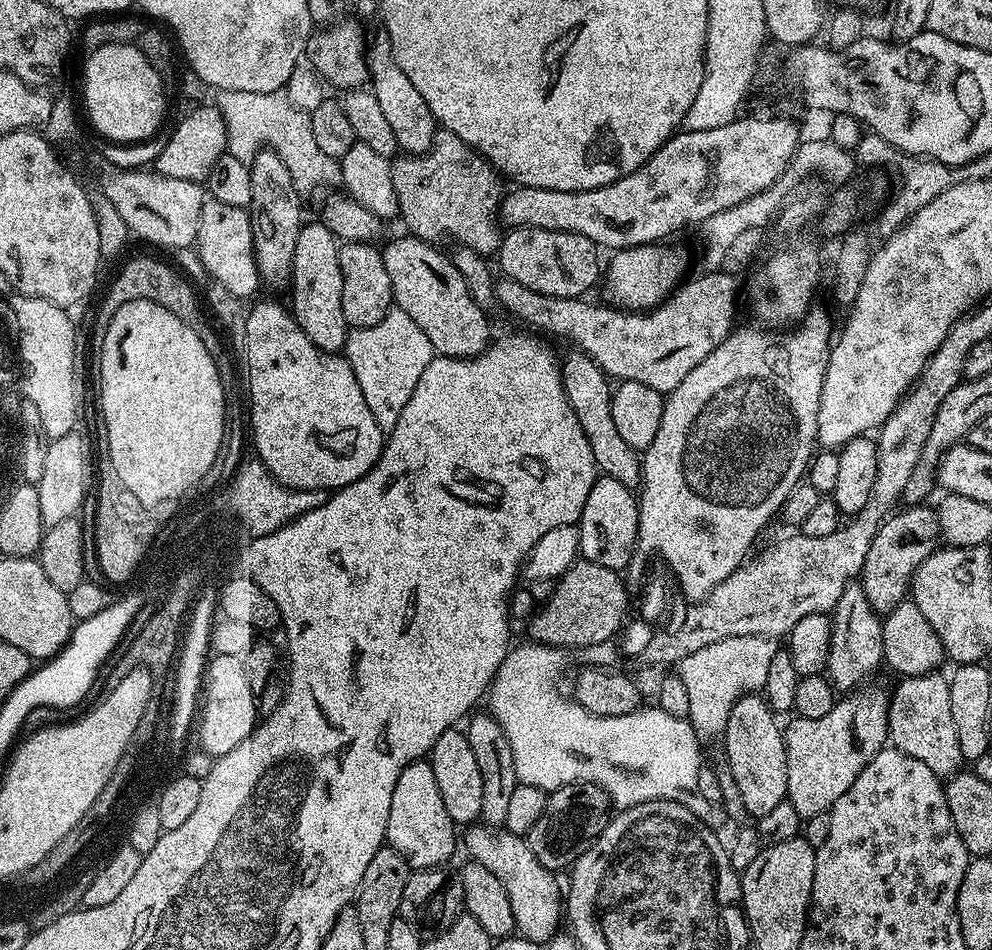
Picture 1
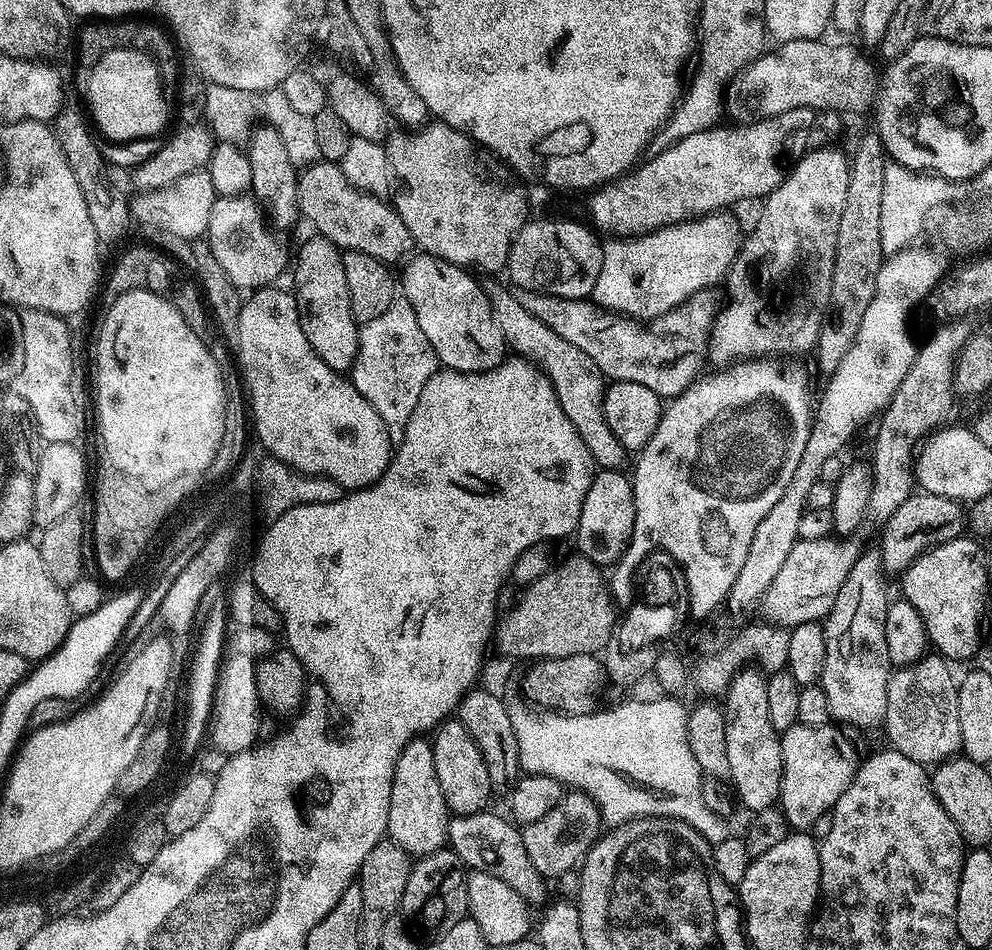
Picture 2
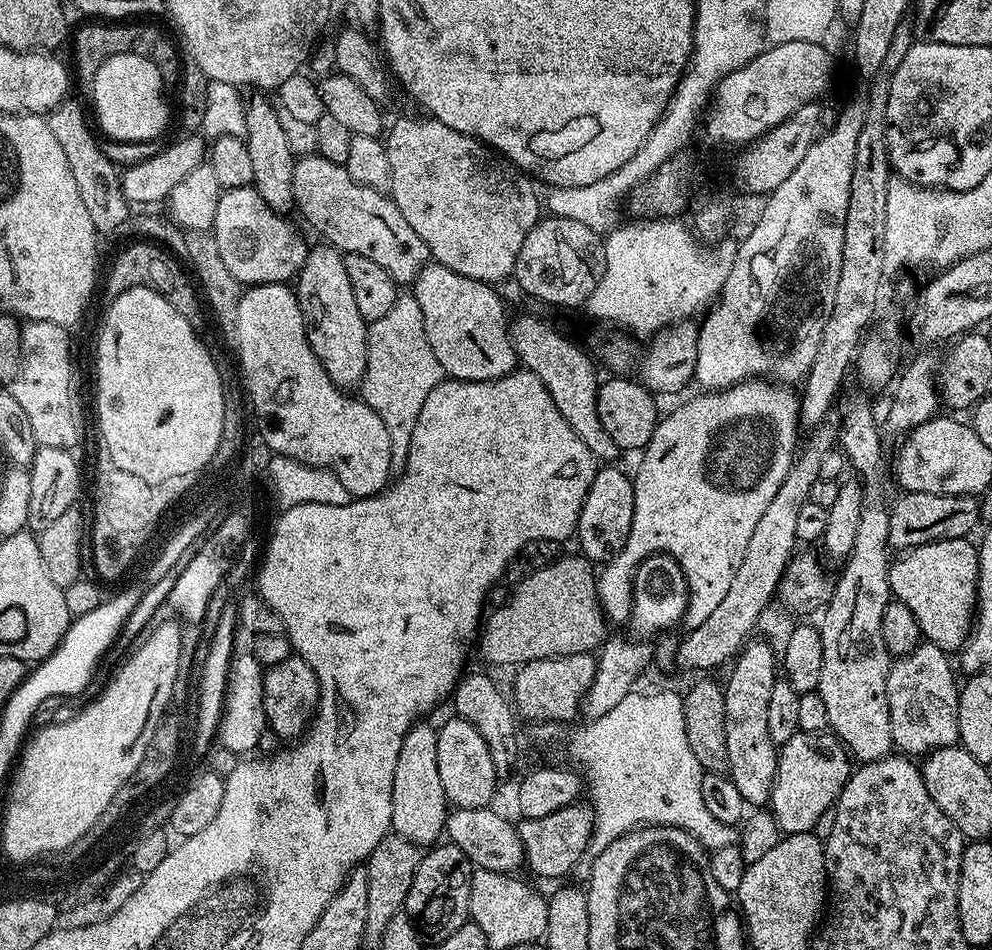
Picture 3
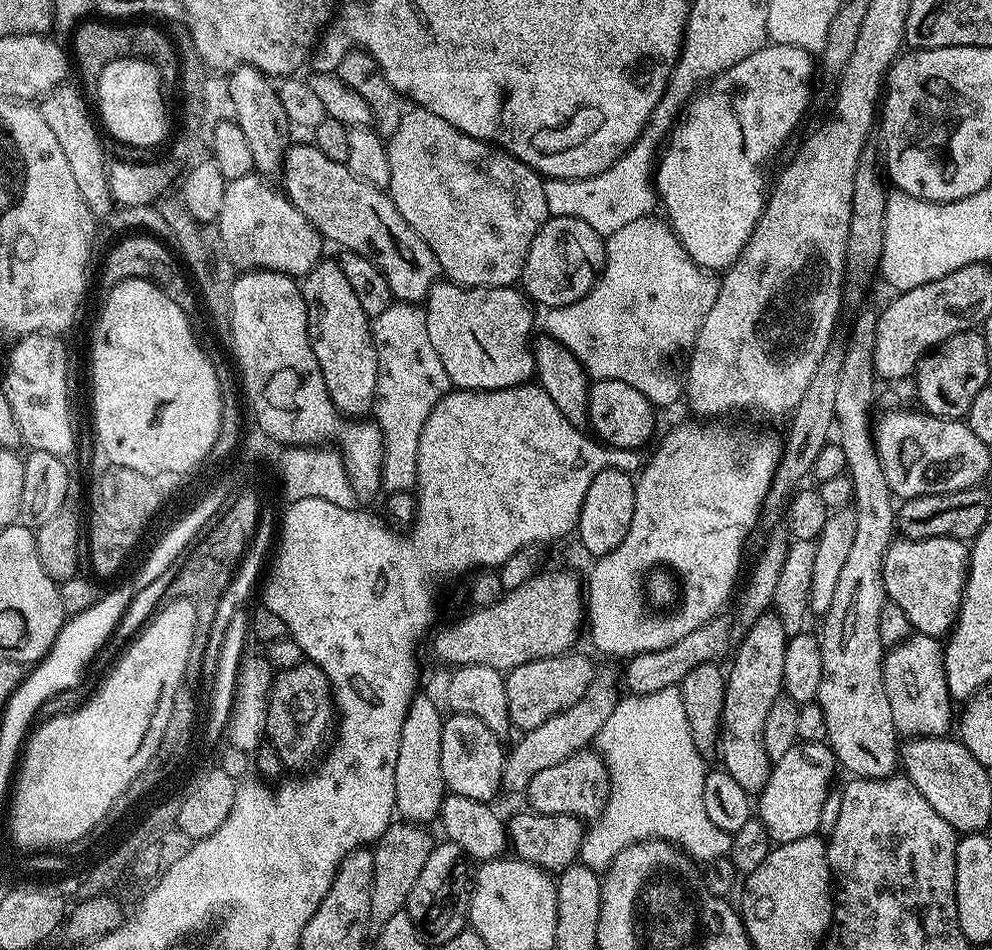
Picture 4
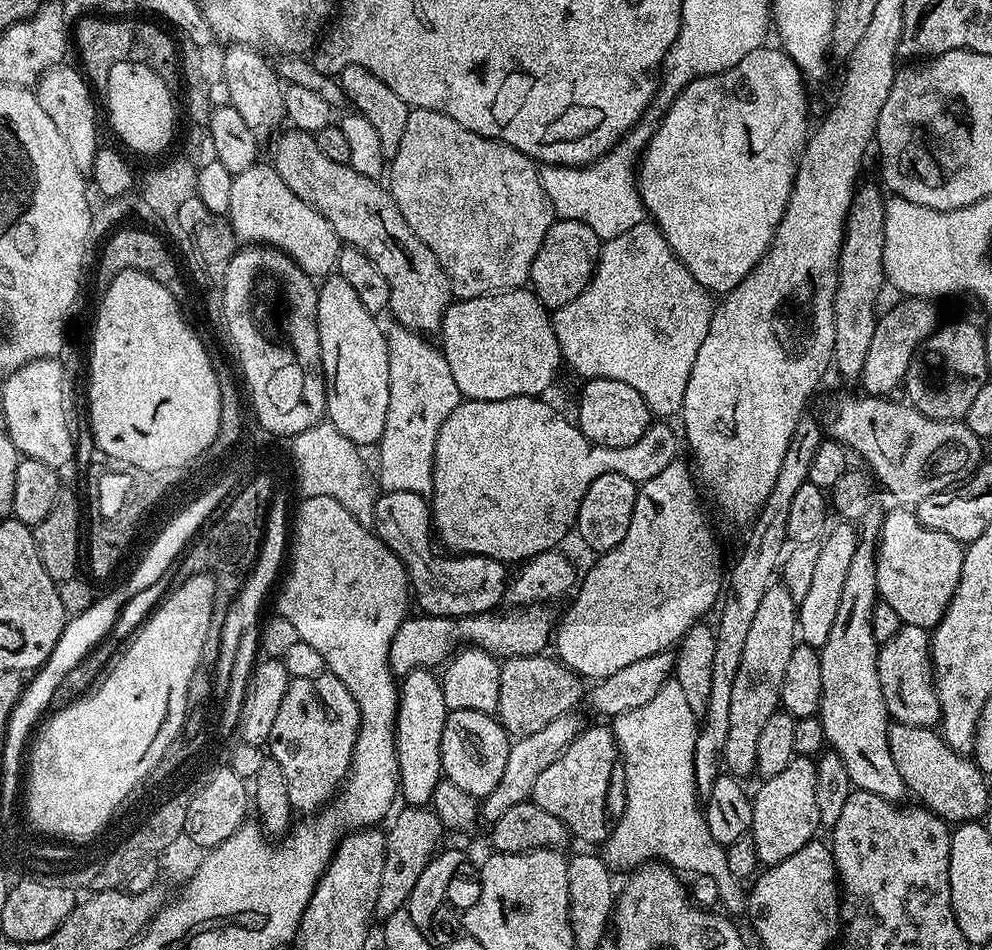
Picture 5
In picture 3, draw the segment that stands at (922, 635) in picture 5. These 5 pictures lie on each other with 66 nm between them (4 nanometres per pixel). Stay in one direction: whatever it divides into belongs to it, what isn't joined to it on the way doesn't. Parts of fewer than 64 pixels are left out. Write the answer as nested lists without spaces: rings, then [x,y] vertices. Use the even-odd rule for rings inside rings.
[[[922,642],[909,656],[899,657],[888,672],[886,702],[890,706],[892,743],[909,758],[923,758],[942,748],[953,747],[960,739],[960,690],[953,661],[951,664],[948,660],[951,660],[949,653],[938,646]]]

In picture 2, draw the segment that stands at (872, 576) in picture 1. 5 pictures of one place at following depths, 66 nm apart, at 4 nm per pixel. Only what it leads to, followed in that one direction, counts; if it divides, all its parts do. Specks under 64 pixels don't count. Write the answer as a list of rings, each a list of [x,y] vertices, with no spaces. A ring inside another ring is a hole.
[[[923,490],[906,498],[902,506],[882,525],[878,536],[883,571],[888,574],[902,574],[923,552],[929,552],[937,544],[944,544],[947,540],[957,540],[965,531],[964,514],[960,508],[962,504],[959,500],[942,498]]]

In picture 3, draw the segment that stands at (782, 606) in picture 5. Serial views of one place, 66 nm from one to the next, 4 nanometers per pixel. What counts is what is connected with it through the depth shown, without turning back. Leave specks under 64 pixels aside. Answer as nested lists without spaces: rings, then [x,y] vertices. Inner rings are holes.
[[[760,640],[752,643],[740,650],[731,665],[728,681],[722,684],[726,702],[726,750],[730,750],[727,775],[732,777],[734,786],[738,786],[738,794],[742,794],[745,805],[764,806],[772,799],[776,777],[778,745],[770,738],[766,718],[770,690],[774,690],[778,678],[778,656],[769,643]]]

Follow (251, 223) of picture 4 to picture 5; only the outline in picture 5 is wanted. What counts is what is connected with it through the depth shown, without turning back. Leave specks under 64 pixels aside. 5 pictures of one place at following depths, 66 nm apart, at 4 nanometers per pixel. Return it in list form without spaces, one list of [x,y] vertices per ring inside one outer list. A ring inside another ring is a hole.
[[[258,162],[250,166],[250,170],[233,175],[226,219],[237,241],[285,252],[307,276],[323,278],[336,272],[342,241],[338,234],[334,234],[334,226],[330,226],[314,206],[306,206],[306,202],[302,202],[286,182],[282,182],[271,163]]]

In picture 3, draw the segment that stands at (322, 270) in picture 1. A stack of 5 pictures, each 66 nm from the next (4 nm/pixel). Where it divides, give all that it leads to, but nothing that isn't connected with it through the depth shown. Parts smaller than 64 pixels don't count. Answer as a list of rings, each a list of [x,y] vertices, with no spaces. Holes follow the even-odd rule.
[[[320,242],[317,248],[316,245],[309,247],[306,262],[300,267],[300,275],[295,277],[294,291],[304,315],[304,327],[306,338],[310,342],[310,350],[314,350],[318,362],[322,362],[326,374],[330,374],[330,378],[339,388],[355,389],[366,370],[369,321],[364,320],[362,314],[358,314],[358,302],[354,302],[354,286],[350,286],[350,278],[346,274],[344,256],[340,249],[332,247],[327,242]]]

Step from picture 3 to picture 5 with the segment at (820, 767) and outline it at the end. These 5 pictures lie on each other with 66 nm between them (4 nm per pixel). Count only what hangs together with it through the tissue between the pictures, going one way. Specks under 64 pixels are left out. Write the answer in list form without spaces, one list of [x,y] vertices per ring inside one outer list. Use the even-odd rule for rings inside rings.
[[[793,756],[790,766],[786,766],[786,770],[782,770],[782,774],[774,774],[767,777],[763,781],[764,785],[761,786],[757,792],[752,796],[752,826],[750,835],[754,838],[754,850],[758,850],[758,858],[761,865],[767,866],[770,864],[777,864],[782,862],[782,858],[790,858],[790,854],[798,854],[798,850],[802,850],[802,846],[806,846],[817,835],[816,830],[821,827],[819,820],[818,802],[815,800],[815,784],[816,784],[816,763],[817,761],[811,756]]]

